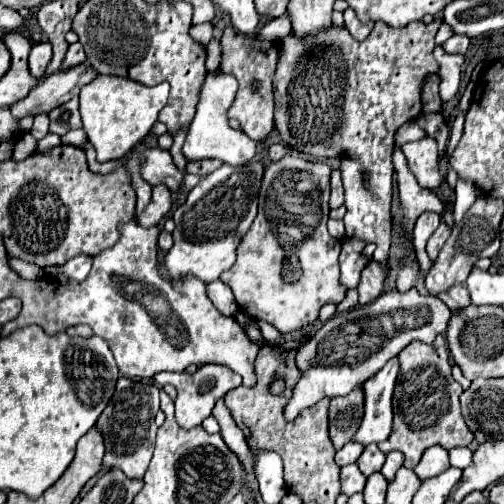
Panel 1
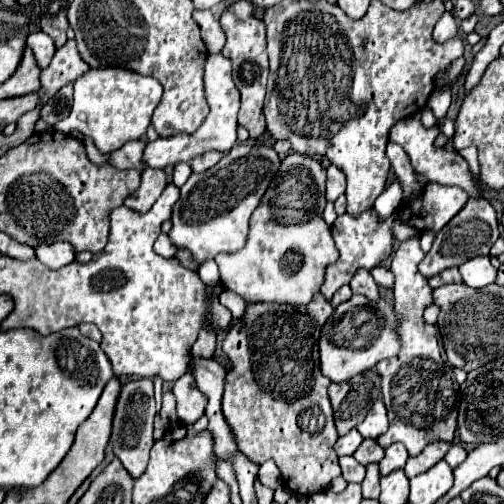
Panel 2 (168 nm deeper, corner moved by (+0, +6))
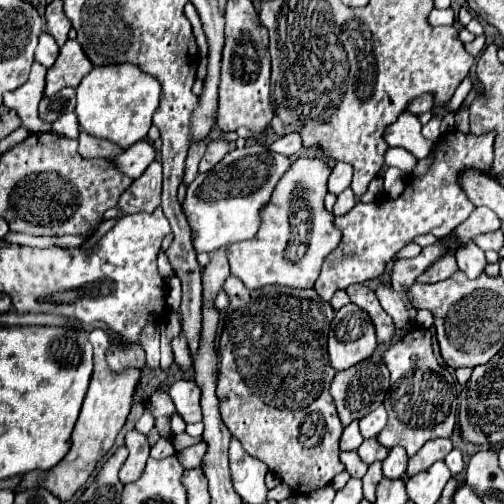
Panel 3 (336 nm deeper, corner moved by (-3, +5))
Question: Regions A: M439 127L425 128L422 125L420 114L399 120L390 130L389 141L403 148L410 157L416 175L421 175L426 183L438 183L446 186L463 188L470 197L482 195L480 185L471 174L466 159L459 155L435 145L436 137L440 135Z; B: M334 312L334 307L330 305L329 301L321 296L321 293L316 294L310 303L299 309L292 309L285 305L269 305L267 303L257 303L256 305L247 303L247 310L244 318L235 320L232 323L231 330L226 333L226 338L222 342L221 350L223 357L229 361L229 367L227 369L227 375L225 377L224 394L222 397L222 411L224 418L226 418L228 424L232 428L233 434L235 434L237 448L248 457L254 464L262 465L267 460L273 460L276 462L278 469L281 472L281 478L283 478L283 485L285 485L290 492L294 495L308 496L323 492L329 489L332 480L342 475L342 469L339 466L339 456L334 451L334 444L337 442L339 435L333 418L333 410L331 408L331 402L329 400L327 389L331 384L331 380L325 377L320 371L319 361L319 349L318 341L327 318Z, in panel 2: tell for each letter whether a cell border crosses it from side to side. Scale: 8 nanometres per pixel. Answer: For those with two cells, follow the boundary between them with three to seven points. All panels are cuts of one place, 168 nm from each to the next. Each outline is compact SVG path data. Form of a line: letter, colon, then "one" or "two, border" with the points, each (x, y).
A: one
B: one

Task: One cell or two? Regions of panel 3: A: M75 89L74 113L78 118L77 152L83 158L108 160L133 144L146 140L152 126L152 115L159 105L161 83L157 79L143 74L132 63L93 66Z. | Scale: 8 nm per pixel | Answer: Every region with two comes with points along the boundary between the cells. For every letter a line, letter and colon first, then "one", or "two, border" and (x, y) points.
A: two, border (78, 126), (80, 125), (93, 136), (110, 140), (122, 149)

